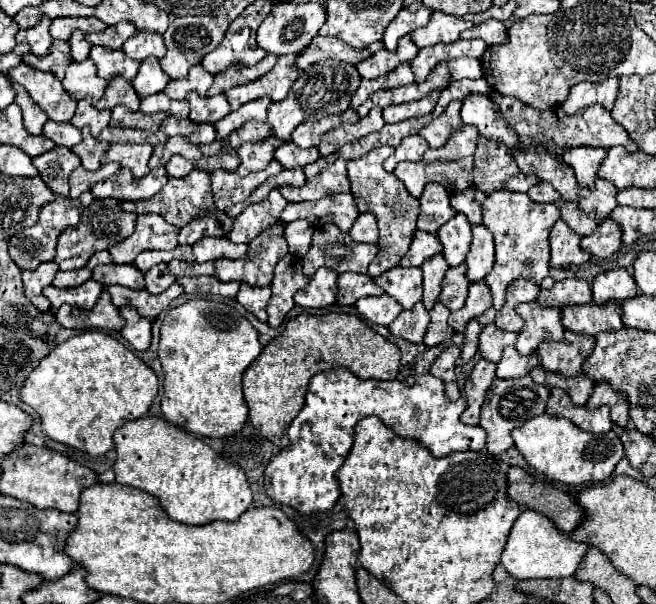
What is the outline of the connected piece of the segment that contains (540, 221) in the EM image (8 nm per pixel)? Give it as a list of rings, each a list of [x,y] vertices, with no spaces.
[[[494,191],[482,203],[482,215],[484,215],[484,227],[492,231],[494,243],[496,243],[496,263],[492,271],[484,277],[484,281],[492,291],[494,309],[500,311],[504,305],[506,287],[514,279],[526,277],[540,285],[542,279],[548,275],[548,261],[550,261],[548,233],[552,225],[560,219],[560,211],[552,203],[546,203],[546,205],[532,203],[526,193]]]

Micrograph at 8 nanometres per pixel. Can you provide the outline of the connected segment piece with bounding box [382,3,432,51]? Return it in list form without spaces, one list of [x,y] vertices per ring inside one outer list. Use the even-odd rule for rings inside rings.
[[[412,3],[410,7],[404,7],[404,9],[396,15],[396,19],[386,27],[384,39],[382,39],[382,41],[384,41],[384,47],[386,47],[388,51],[396,49],[398,39],[400,39],[402,35],[412,33],[412,31],[418,29],[418,27],[424,27],[424,25],[428,23],[430,15],[432,15],[432,11],[428,11],[422,3]]]

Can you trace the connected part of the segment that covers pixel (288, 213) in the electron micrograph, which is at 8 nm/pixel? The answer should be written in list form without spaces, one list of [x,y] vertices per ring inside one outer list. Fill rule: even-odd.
[[[342,193],[336,197],[320,199],[320,201],[302,201],[302,203],[288,203],[280,215],[282,223],[306,219],[316,229],[324,227],[326,223],[334,223],[344,233],[350,231],[352,223],[358,219],[360,211],[350,193]]]

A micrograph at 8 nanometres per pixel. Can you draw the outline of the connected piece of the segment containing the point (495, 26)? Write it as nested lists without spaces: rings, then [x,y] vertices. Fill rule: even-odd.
[[[490,19],[490,21],[484,21],[484,23],[474,25],[472,29],[464,31],[460,35],[460,39],[482,39],[482,41],[486,41],[486,45],[504,43],[508,39],[506,37],[506,25],[496,21],[496,19]]]

